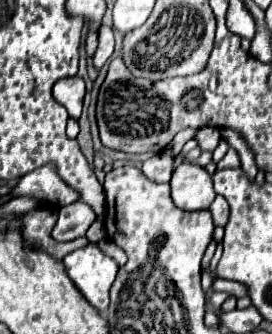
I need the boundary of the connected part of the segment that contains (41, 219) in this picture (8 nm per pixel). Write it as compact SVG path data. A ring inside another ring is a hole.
M56 206L52 208L36 208L28 214L22 216L22 226L24 226L24 240L30 242L30 246L40 246L44 252L52 254L54 258L62 260L68 252L78 250L88 244L86 238L76 238L72 242L56 242L50 236L50 230L54 228L56 222Z

